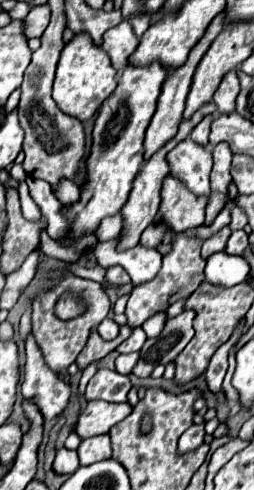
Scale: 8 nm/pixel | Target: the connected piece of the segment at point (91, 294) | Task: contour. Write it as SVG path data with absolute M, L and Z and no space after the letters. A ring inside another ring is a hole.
M62 274L60 282L52 288L52 290L46 290L46 292L40 292L36 298L34 298L34 304L32 304L32 334L36 336L36 342L38 346L42 348L42 354L44 354L44 360L46 364L52 368L52 370L66 370L74 360L76 356L80 354L80 350L84 348L90 332L108 316L108 310L110 310L110 300L106 296L106 292L100 288L100 284L92 282L92 280L84 280L84 278L78 278L74 274ZM68 290L74 290L74 292L82 292L86 298L88 298L88 312L84 316L78 316L74 320L60 320L54 316L54 304L58 300L60 294L68 292Z

